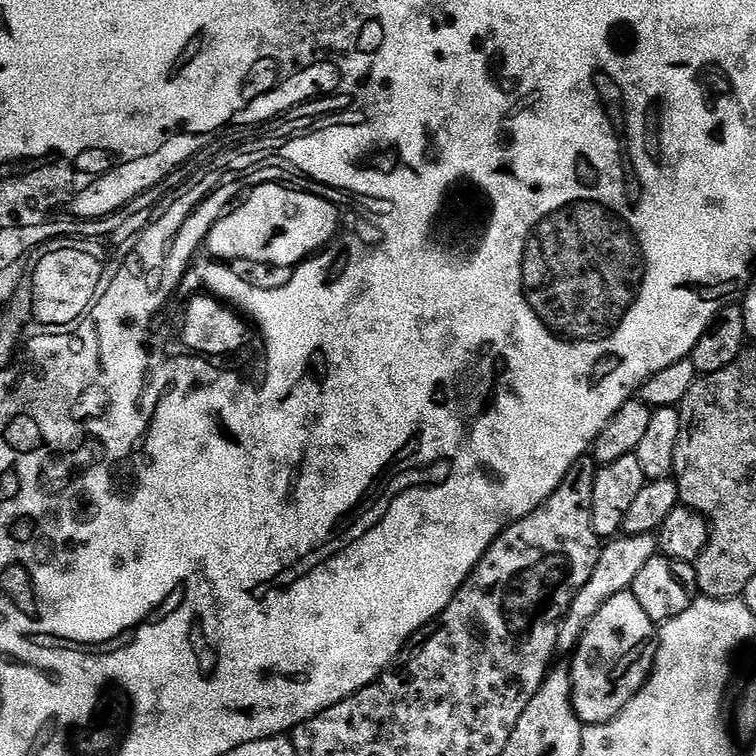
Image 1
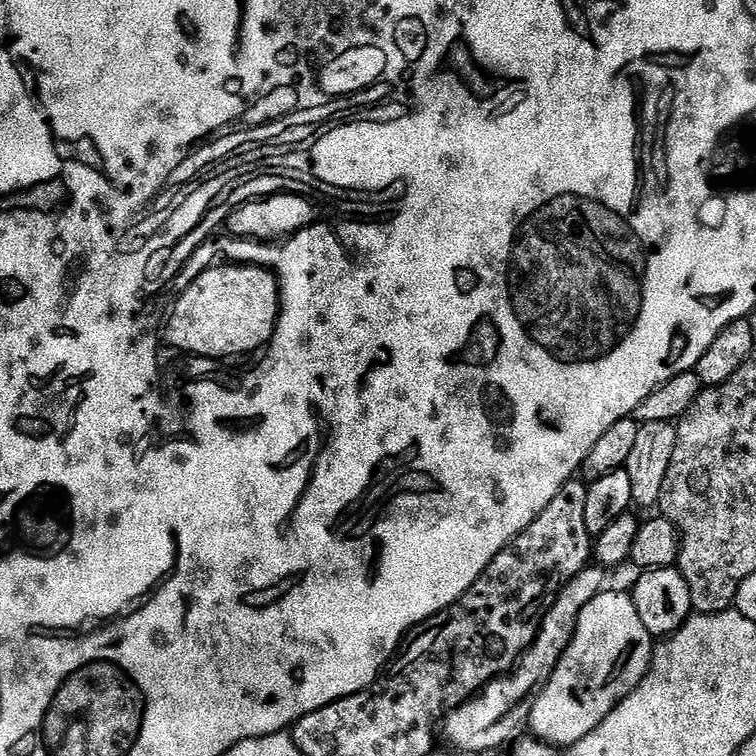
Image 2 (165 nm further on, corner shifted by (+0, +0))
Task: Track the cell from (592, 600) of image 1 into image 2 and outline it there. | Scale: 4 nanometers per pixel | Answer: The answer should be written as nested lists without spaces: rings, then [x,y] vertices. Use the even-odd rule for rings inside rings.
[[[589,566],[566,582],[544,615],[534,642],[522,653],[511,673],[492,680],[456,711],[448,713],[442,724],[443,743],[445,740],[460,752],[492,752],[503,744],[511,745],[525,731],[530,701],[543,689],[550,674],[554,674],[566,646],[570,646],[582,610],[599,592],[605,591],[604,575],[603,567]]]

